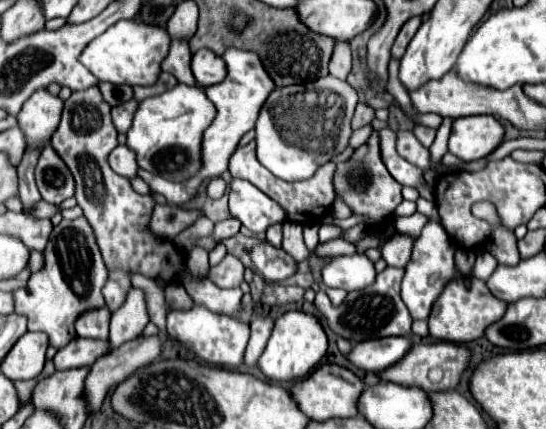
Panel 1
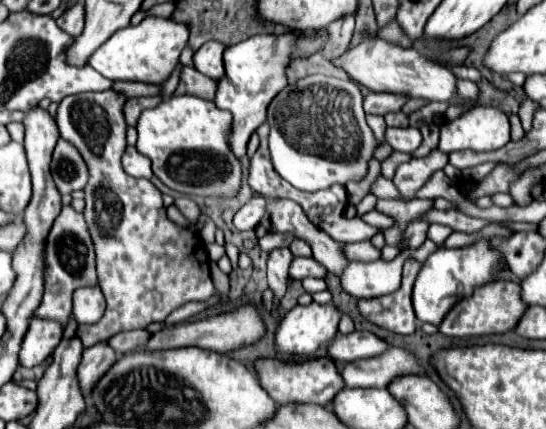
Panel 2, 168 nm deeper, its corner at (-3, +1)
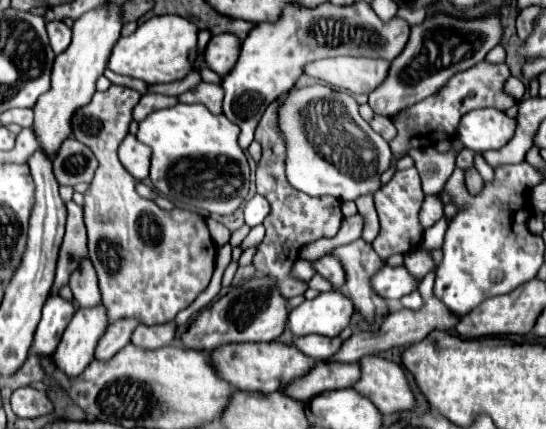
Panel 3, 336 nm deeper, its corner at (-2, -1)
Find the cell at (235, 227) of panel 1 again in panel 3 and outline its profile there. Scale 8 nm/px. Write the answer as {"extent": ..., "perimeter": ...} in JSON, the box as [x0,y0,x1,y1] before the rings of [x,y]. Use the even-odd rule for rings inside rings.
{"extent":[244,194,270,226],"perimeter":[[[256,194],[256,196],[252,196],[252,198],[246,202],[246,206],[244,206],[244,222],[246,222],[248,226],[262,224],[264,218],[268,216],[268,210],[270,210],[270,206],[268,206],[266,198],[262,198],[262,196]]]}

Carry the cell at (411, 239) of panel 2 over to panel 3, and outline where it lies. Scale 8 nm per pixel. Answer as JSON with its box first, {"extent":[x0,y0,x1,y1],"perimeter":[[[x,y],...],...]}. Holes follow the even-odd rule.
{"extent":[420,196,444,230],"perimeter":[[[426,196],[426,200],[424,200],[424,204],[422,204],[422,210],[420,210],[420,226],[426,230],[426,228],[430,228],[430,226],[434,226],[442,216],[444,216],[444,212],[442,212],[442,202],[438,200],[438,196]]]}

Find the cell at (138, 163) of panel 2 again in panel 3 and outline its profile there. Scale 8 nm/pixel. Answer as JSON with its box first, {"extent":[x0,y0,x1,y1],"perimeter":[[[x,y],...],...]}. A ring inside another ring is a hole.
{"extent":[120,134,150,180],"perimeter":[[[128,134],[120,144],[120,162],[136,180],[144,180],[150,170],[150,150]]]}

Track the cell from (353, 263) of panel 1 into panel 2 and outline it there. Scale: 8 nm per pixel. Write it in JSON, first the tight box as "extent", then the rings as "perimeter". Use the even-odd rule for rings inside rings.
{"extent":[341,252,409,298],"perimeter":[[[401,252],[391,262],[381,258],[375,262],[351,262],[341,276],[341,284],[355,298],[377,298],[395,292],[401,286],[401,268],[409,256],[409,252]]]}

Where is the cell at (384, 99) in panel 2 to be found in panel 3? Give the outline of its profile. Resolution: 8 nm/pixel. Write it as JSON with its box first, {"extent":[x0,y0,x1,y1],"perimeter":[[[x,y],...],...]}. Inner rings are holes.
{"extent":[368,14,502,118],"perimeter":[[[428,14],[420,26],[414,26],[408,44],[396,60],[392,60],[386,82],[368,94],[368,104],[374,114],[392,118],[404,108],[432,96],[440,90],[454,74],[468,70],[484,60],[484,56],[500,42],[502,26],[498,16],[482,20],[456,20],[444,14]]]}

